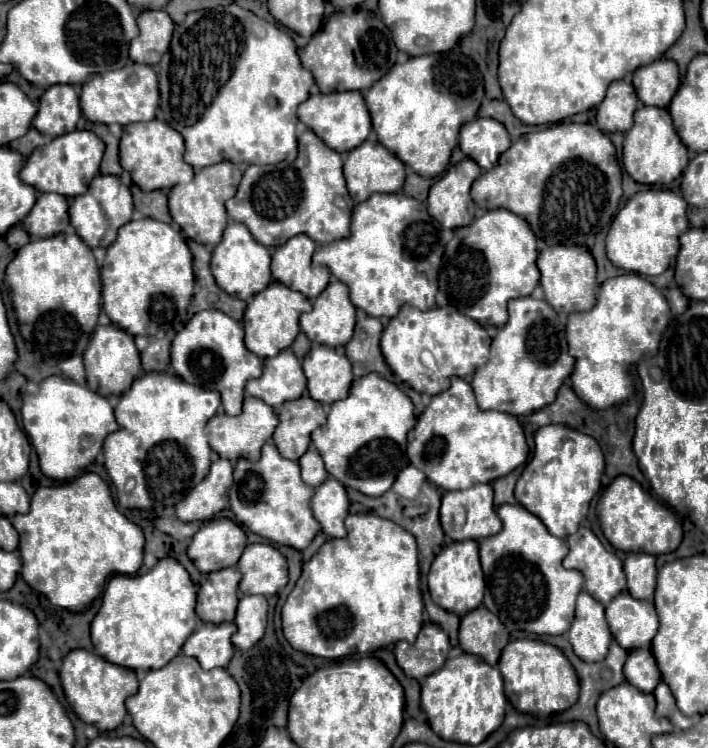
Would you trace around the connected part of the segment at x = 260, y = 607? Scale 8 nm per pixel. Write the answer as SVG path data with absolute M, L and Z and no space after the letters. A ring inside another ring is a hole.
M248 595L240 600L234 620L238 632L232 636L232 644L238 650L246 652L260 642L266 628L266 612L268 612L268 602L262 595Z

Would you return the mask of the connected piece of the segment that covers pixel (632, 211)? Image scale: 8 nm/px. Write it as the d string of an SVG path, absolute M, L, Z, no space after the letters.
M652 188L634 194L628 204L616 214L606 236L606 252L610 262L622 270L644 276L662 274L678 254L680 234L690 228L686 208L686 200L672 190Z

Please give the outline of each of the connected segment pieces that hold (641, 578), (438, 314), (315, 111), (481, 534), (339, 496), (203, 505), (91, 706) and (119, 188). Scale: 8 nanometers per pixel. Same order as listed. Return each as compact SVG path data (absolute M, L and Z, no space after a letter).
M628 554L624 560L628 592L638 600L650 600L656 588L656 558L650 554Z
M402 306L398 316L384 328L380 348L386 364L402 382L410 384L418 392L434 396L448 388L450 376L464 378L488 358L490 338L476 320L464 316L452 306L432 308L426 312L414 306Z
M334 92L334 94L316 94L310 96L304 104L298 108L298 118L316 134L328 148L344 154L356 146L360 146L370 130L372 130L372 120L370 112L364 104L364 98L360 92Z
M476 484L468 490L454 490L444 492L442 506L440 506L440 522L448 538L452 540L480 540L500 532L502 522L492 504L492 486L490 484Z
M328 478L316 488L316 494L312 498L312 514L320 522L322 532L326 536L346 536L344 520L348 516L348 506L350 500L346 488L336 478Z
M218 458L212 462L208 476L188 492L188 496L176 504L176 516L182 522L210 520L214 514L228 506L228 488L232 486L230 460Z
M72 650L68 656L64 656L62 668L60 668L60 682L64 688L66 700L72 706L72 710L78 714L78 718L82 722L94 724L100 732L114 730L122 724L126 716L124 702L128 696L136 694L136 688L138 688L138 678L134 670L110 664L98 654L88 650Z
M98 174L96 180L92 180L92 184L88 186L88 192L84 196L76 196L70 204L70 224L74 226L76 234L90 246L90 248L98 248L104 246L108 248L118 234L118 228L124 226L126 222L130 222L132 216L132 192L128 186L124 186L120 182L118 176L104 176Z

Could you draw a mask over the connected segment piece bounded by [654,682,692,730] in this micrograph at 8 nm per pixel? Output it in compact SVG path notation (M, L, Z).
M660 682L654 690L654 696L656 696L656 716L668 718L676 728L682 728L682 730L688 730L692 726L692 718L684 716L676 708L676 702L674 702L674 696L672 696L668 684Z

